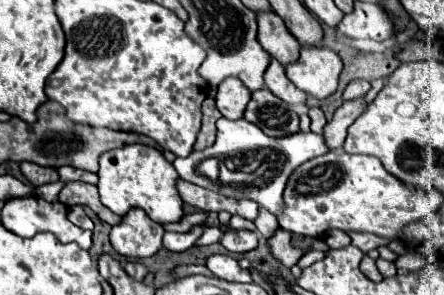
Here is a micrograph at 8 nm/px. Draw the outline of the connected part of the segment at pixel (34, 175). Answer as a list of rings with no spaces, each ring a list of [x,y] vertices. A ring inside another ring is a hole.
[[[22,162],[22,164],[20,164],[20,170],[22,170],[22,174],[24,174],[34,186],[42,186],[42,184],[48,184],[48,182],[56,182],[56,180],[60,180],[56,168],[36,166],[34,162]]]

